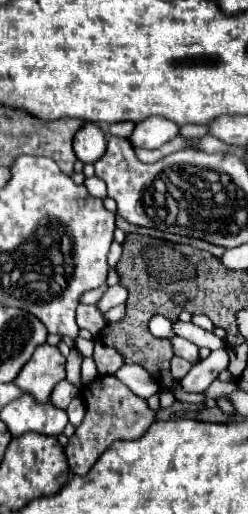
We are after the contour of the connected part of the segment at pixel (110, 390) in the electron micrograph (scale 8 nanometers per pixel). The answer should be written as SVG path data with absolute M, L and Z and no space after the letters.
M116 376L94 378L90 384L82 388L82 398L86 402L86 416L82 424L76 428L68 446L64 448L68 464L70 464L70 472L78 476L84 476L112 442L136 440L144 436L150 424L156 420L156 412L146 404L146 400L132 394L132 390L124 386Z

